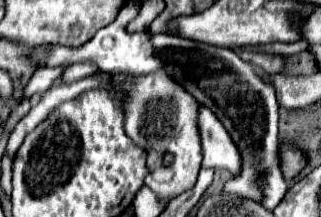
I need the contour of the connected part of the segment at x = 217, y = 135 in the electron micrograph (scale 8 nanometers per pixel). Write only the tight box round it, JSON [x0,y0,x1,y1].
[199,106,241,176]

